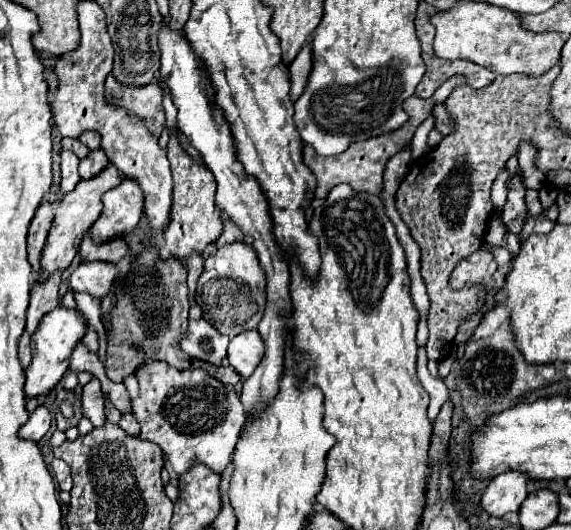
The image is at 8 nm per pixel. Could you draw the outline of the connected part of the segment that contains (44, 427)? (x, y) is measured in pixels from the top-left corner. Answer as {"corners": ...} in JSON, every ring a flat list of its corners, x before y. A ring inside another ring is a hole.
{"corners":[[38,406,38,408,30,414,28,422,20,428,18,436,24,438,24,440,34,440,34,442,38,442,38,440,50,430,50,424,52,424,52,414,48,412,48,408]]}

